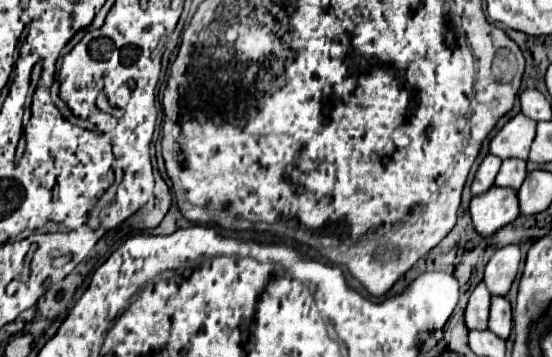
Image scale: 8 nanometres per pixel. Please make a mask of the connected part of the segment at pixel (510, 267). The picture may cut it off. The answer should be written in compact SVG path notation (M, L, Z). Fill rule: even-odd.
M505 246L493 254L485 268L485 278L483 282L487 284L489 292L493 296L507 296L515 276L519 272L519 262L521 262L521 252L517 246Z

